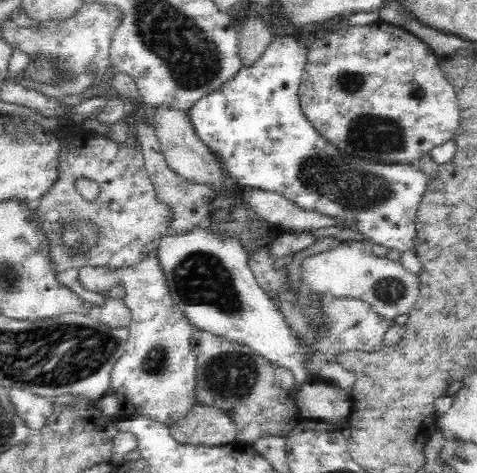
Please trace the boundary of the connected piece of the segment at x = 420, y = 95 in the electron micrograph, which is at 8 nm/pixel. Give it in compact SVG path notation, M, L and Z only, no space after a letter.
M378 20L364 27L354 26L337 32L325 33L323 36L316 38L314 44L308 50L308 60L299 84L300 109L302 109L304 117L314 127L314 130L334 148L343 152L344 156L353 156L366 162L383 164L384 166L412 164L412 160L417 160L422 155L429 154L432 148L452 139L460 124L460 108L454 87L446 80L445 72L441 69L441 62L442 60L436 56L432 48L420 38L411 34L410 31L386 21Z

